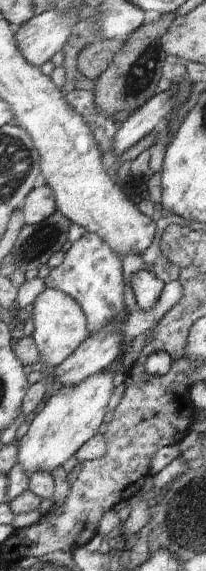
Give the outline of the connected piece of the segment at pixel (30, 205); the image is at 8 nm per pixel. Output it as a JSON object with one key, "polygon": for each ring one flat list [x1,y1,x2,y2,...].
{"polygon":[[41,182,31,194,28,194,27,202,22,210,24,222,34,225,50,218,58,211,54,200,54,190]]}

